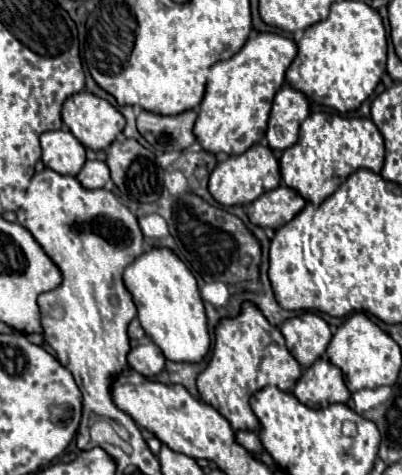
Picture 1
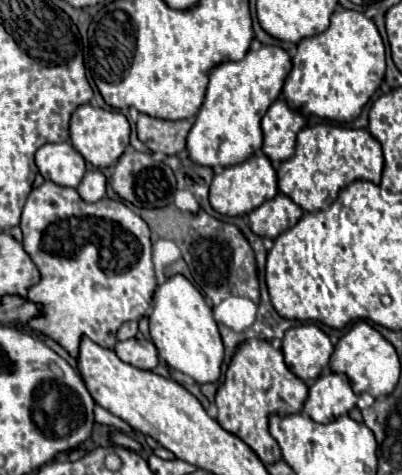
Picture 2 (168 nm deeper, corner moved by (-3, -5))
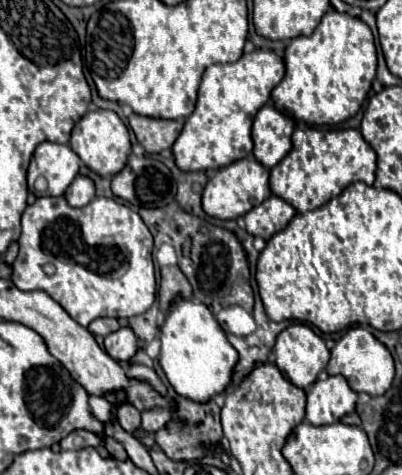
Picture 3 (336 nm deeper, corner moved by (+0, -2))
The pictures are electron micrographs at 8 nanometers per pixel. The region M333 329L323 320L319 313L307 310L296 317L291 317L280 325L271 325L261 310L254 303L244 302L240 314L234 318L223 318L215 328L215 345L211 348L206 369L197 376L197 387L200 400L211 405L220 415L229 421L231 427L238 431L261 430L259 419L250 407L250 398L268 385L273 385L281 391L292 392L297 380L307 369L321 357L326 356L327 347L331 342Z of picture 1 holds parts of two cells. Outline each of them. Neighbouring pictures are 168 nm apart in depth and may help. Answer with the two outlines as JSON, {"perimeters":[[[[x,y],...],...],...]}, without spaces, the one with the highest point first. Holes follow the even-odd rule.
{"perimeters":[[[[244,302],[240,314],[219,322],[214,344],[206,369],[197,376],[200,400],[223,415],[236,432],[257,433],[261,425],[250,407],[251,396],[268,385],[292,392],[303,375],[302,367],[289,353],[280,328],[271,325],[254,303]]],[[[310,310],[284,321],[280,331],[289,353],[295,357],[302,370],[326,356],[333,334],[333,329],[319,313]]]]}

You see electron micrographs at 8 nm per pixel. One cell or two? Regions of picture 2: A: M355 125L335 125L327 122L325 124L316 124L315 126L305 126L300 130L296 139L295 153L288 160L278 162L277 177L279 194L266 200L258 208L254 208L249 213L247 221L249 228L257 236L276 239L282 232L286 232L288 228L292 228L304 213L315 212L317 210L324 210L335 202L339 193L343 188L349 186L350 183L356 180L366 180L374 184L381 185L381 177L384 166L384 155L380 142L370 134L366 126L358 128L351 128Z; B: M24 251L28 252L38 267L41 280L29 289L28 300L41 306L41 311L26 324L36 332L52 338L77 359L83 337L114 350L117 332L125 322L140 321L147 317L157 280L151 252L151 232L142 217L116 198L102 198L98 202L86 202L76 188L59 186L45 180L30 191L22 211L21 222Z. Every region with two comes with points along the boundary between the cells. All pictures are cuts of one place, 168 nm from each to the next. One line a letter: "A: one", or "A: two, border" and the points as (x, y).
A: two, border (279, 193), (287, 195), (304, 212)
B: one

